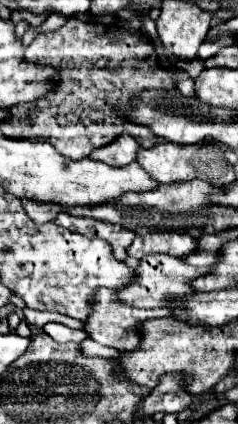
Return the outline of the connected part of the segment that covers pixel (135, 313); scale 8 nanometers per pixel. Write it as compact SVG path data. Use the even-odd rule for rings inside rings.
M98 290L98 302L94 302L94 314L90 314L90 318L86 320L86 332L90 334L92 340L96 340L98 344L116 348L116 350L136 350L140 344L140 328L146 320L152 318L162 318L162 316L170 316L168 308L154 308L154 310L140 310L140 308L132 308L124 302L118 300L118 296L114 294L114 290Z

